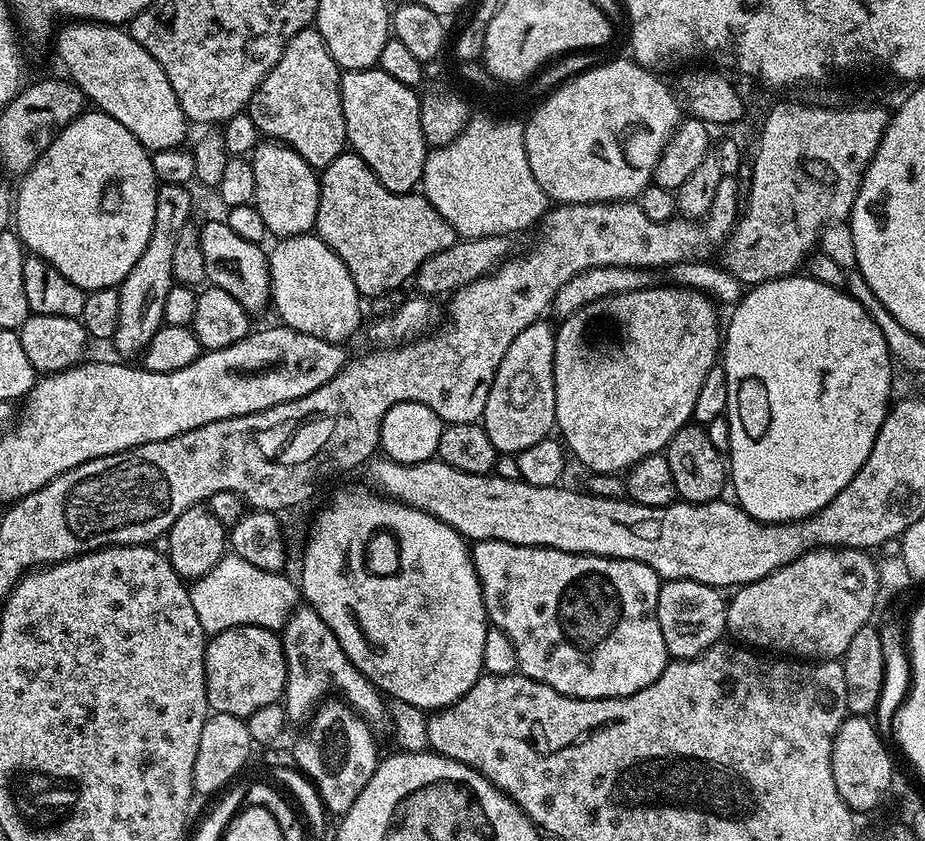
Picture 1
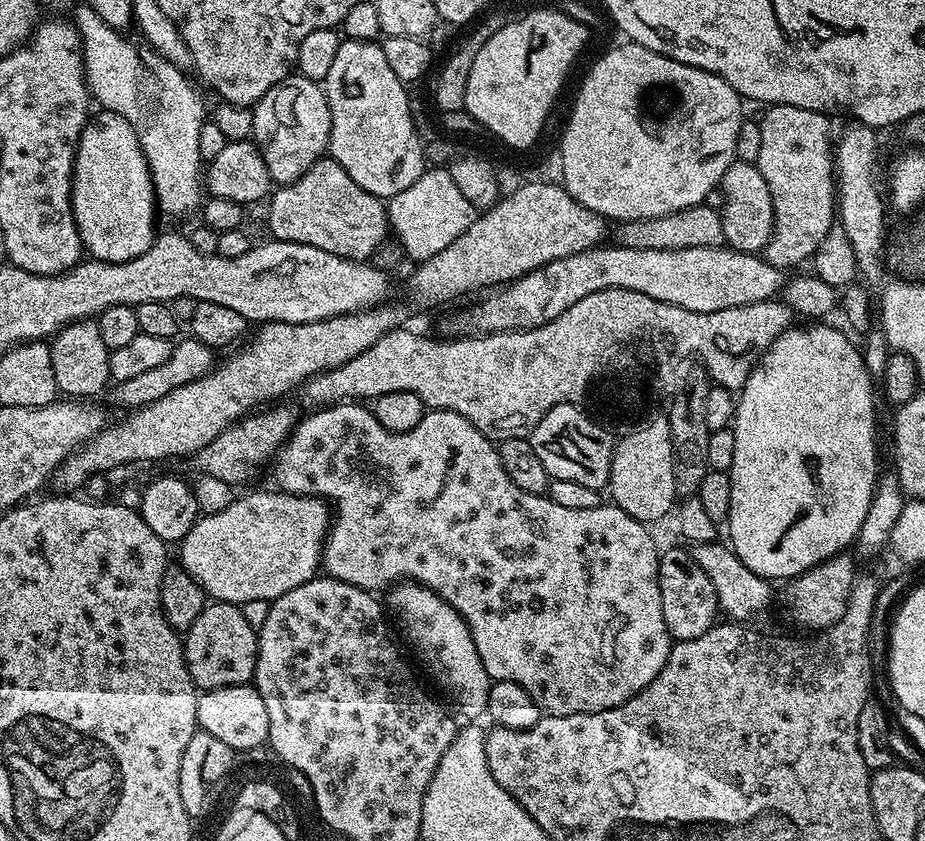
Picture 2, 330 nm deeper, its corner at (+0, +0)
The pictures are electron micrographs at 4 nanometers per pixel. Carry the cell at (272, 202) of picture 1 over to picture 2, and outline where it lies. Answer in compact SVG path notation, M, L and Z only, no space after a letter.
M299 74L286 77L278 86L266 90L266 94L251 109L253 128L251 139L266 162L273 185L292 184L314 162L328 152L328 139L332 129L328 95L317 81Z

